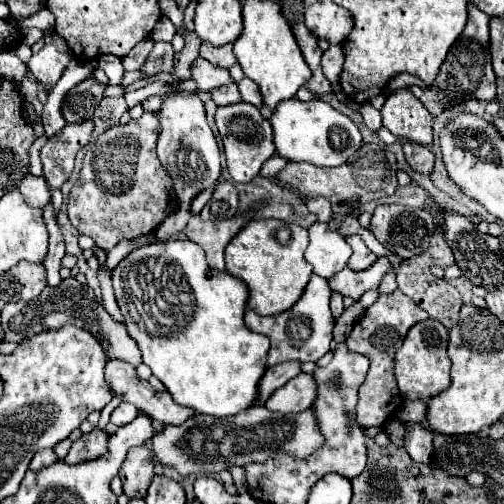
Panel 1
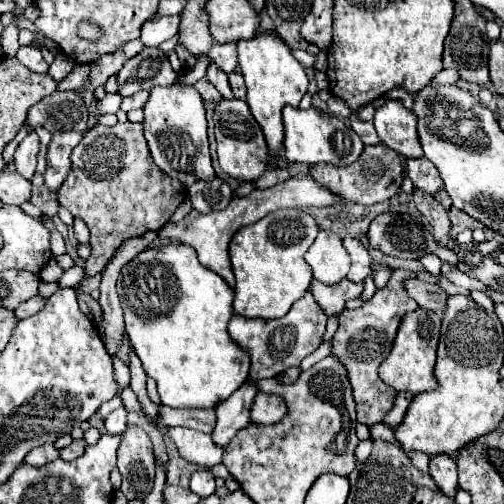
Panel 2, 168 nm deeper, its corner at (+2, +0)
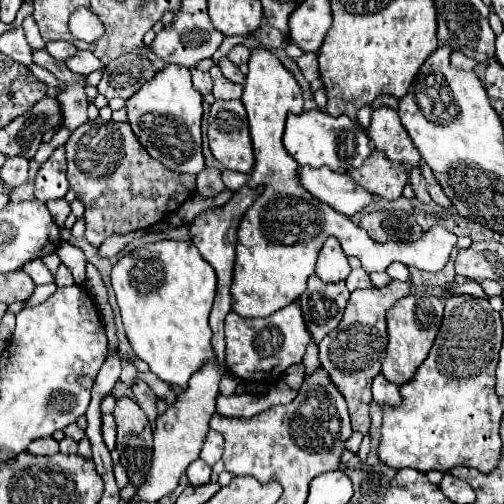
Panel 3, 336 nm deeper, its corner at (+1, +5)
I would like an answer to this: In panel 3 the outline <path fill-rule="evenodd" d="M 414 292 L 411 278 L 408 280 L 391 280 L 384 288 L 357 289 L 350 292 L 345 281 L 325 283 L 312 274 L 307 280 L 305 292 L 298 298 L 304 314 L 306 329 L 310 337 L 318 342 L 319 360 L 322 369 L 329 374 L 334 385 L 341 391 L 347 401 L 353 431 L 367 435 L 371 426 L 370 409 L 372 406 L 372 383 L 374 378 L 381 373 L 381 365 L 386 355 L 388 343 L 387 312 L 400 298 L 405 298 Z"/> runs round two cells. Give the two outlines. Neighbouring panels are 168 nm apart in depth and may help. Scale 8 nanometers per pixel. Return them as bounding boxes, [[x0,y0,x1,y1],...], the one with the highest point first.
[[298,274,350,342],[318,277,413,435]]

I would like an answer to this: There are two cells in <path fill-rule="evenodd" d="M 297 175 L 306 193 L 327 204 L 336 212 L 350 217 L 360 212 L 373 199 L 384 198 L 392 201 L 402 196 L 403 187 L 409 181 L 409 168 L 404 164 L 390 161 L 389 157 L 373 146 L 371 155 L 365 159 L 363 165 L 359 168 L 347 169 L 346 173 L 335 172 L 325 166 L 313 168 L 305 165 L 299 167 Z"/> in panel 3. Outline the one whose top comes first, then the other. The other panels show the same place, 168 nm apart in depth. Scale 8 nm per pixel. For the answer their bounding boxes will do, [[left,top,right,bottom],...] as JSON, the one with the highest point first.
[[347,147,409,200],[297,166,374,217]]

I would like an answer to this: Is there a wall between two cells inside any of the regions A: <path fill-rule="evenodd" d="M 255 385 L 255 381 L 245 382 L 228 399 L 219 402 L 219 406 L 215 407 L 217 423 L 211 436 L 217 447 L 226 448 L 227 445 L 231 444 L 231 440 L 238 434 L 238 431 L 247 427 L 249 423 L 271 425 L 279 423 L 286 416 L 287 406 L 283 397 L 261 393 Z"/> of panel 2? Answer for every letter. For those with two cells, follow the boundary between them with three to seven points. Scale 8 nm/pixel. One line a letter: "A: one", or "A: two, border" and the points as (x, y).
A: two, border (258, 391), (249, 406), (249, 420), (251, 422)

